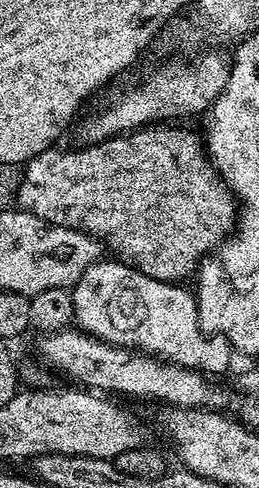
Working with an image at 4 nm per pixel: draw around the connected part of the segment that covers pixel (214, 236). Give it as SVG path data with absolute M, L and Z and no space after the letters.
M155 122L101 144L82 146L79 152L58 152L57 147L41 152L24 165L26 173L18 184L17 207L56 226L95 236L122 263L148 278L169 284L186 282L197 273L207 255L233 233L236 197L215 172L206 155L203 137L186 128L162 123L166 122Z

